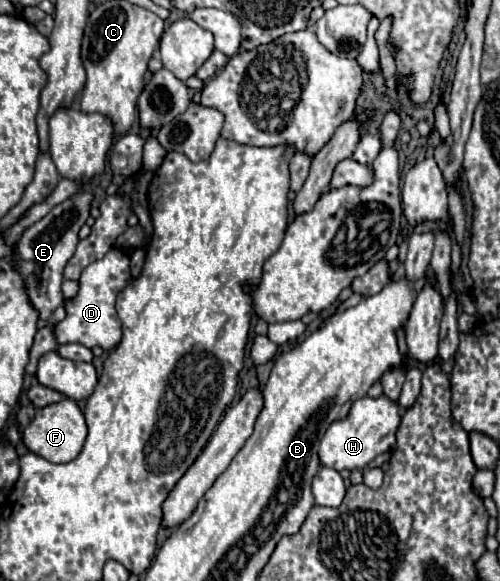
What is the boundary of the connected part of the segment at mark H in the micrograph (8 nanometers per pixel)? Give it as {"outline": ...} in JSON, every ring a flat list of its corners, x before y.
{"outline":[[386,396,380,398,360,398,352,404,352,410,346,418,336,420,324,434,320,442,320,464,330,466,338,472,342,470,362,470,366,468,378,454,388,452,396,444,396,428,400,424,398,404,388,400]]}

